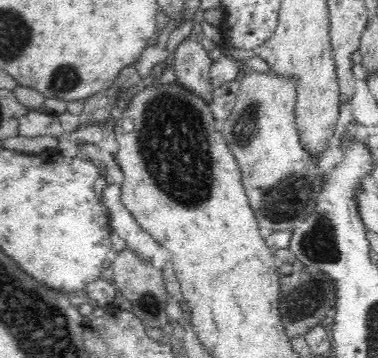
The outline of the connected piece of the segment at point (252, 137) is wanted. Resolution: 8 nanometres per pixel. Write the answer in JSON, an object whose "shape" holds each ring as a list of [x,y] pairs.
{"shape":[[[251,72],[240,77],[240,88],[236,97],[236,104],[221,130],[229,151],[233,153],[236,163],[242,172],[244,185],[250,206],[260,225],[263,239],[274,231],[293,230],[307,215],[315,209],[317,195],[323,188],[323,173],[318,168],[318,161],[309,156],[295,125],[296,89],[295,80],[281,77],[273,72]]]}

